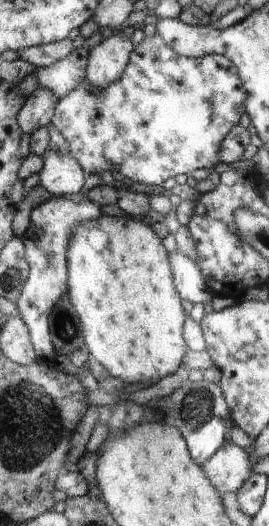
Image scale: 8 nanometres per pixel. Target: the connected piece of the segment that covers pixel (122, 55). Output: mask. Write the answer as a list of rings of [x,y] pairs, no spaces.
[[[122,32],[105,33],[99,44],[89,48],[89,66],[86,68],[89,84],[106,87],[119,80],[133,49],[131,38]]]

